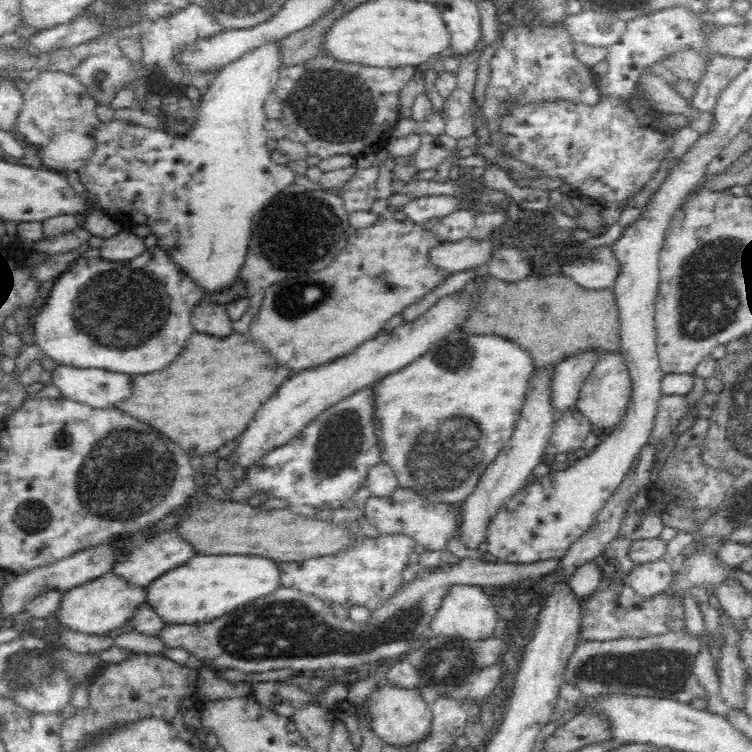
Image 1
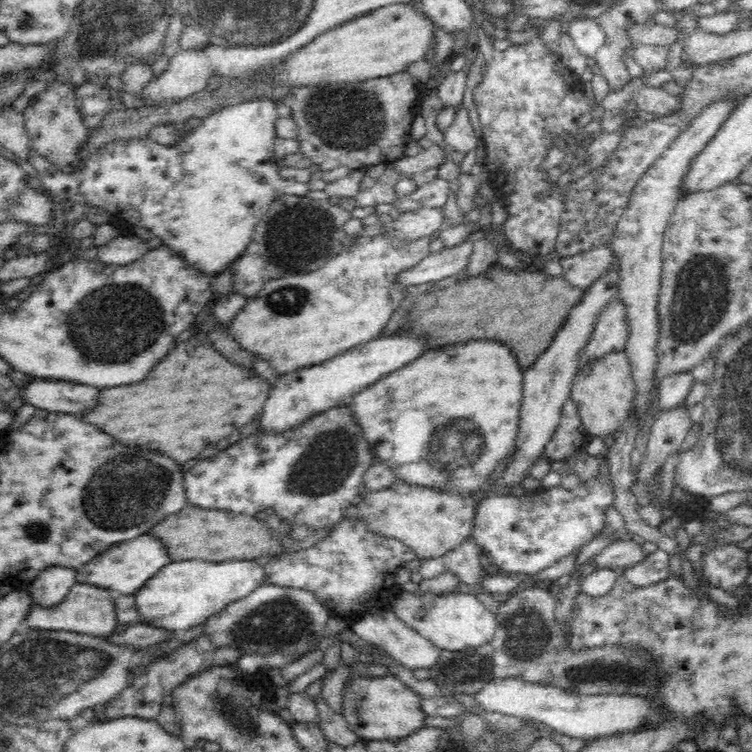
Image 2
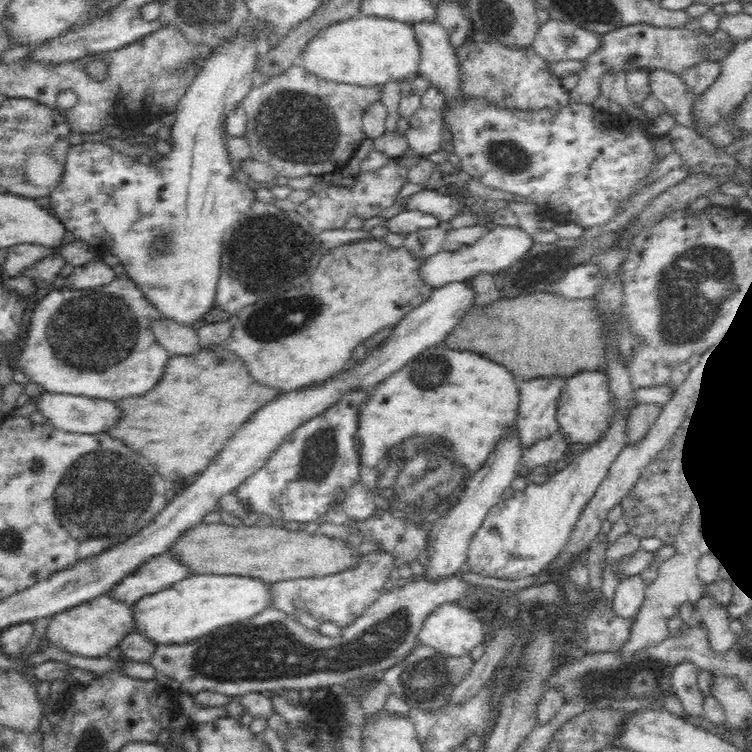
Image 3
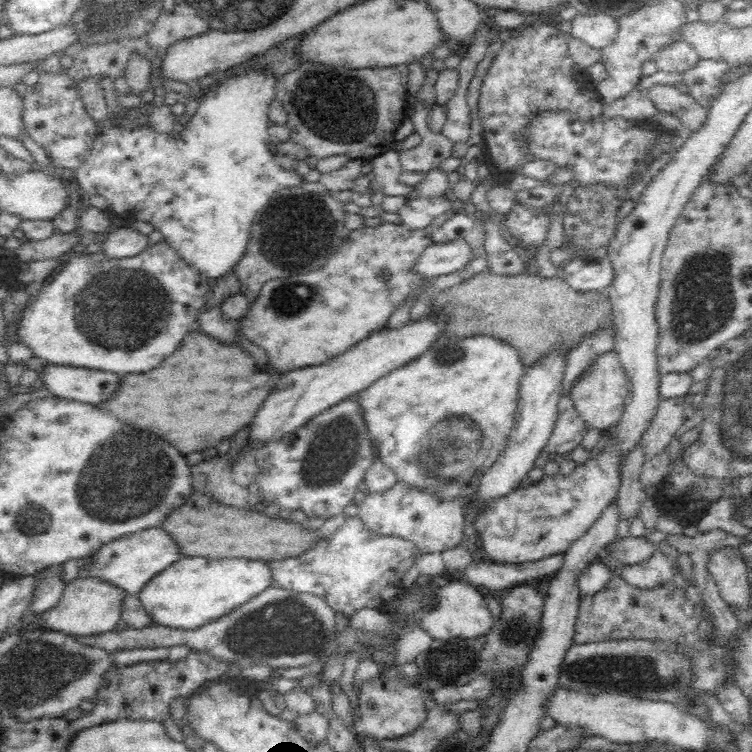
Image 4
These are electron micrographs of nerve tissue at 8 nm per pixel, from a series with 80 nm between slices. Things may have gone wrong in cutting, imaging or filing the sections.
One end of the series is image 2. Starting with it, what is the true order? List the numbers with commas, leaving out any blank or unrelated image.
2, 4, 1, 3

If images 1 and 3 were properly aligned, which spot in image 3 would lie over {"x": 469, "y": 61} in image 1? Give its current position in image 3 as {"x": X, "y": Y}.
{"x": 435, "y": 78}

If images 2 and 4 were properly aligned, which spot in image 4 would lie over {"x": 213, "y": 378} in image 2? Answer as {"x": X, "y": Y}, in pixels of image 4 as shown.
{"x": 214, "y": 372}

